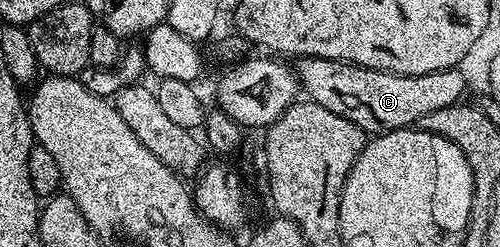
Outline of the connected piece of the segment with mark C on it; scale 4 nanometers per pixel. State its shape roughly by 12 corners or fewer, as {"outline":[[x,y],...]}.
{"outline":[[300,57],[311,102],[372,137],[419,124],[464,91],[456,69],[396,75]]}

